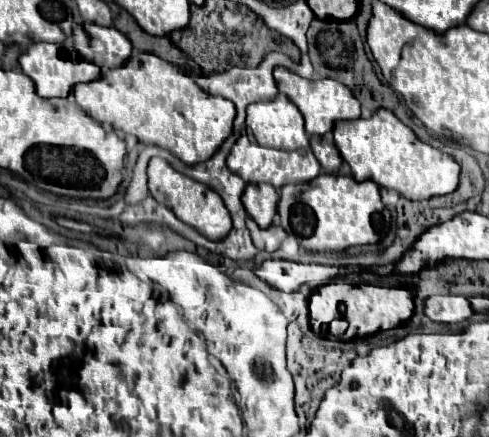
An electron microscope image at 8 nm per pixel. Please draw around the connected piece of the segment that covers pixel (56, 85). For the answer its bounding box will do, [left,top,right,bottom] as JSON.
[19,42,99,98]

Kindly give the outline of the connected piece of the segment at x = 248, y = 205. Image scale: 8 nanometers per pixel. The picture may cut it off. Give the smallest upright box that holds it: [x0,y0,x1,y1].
[243,184,277,228]

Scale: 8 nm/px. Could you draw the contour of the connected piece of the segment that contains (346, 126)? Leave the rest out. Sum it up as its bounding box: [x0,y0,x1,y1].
[333,108,459,200]

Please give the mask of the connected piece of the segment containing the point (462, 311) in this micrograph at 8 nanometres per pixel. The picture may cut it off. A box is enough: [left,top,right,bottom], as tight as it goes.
[425,296,473,322]

